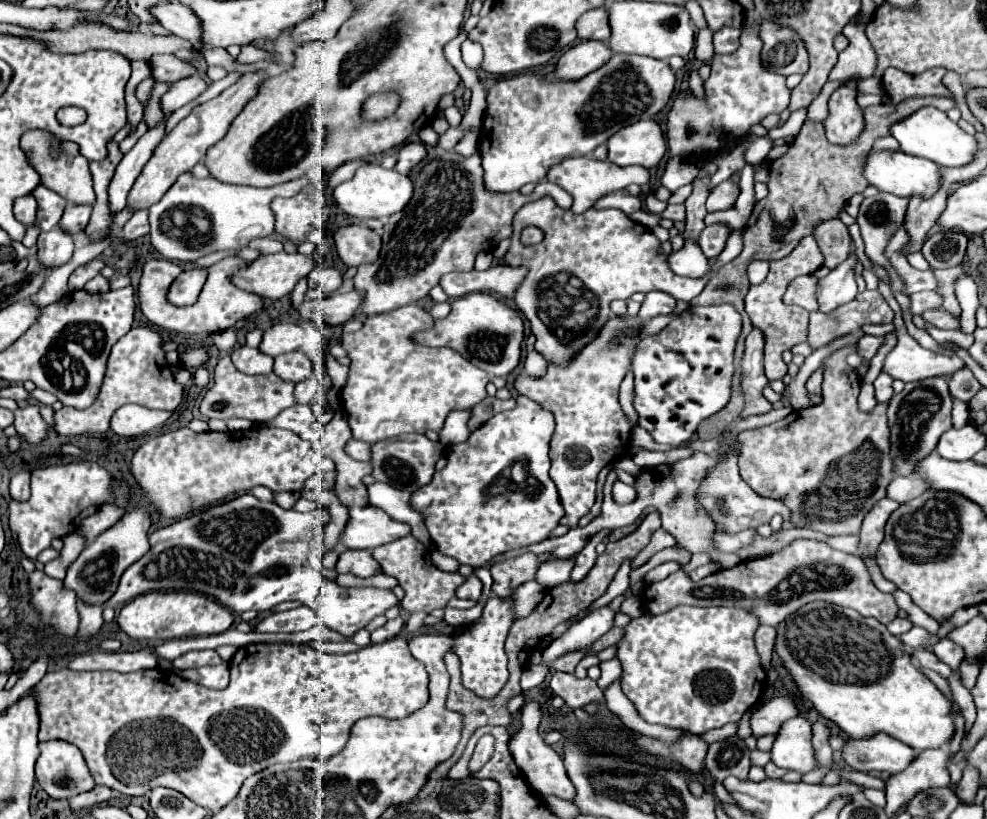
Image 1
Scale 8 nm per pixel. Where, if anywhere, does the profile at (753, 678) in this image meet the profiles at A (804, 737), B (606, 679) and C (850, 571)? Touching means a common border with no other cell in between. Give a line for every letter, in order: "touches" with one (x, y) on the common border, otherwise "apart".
A: apart
B: touches (620, 665)
C: touches (705, 607)

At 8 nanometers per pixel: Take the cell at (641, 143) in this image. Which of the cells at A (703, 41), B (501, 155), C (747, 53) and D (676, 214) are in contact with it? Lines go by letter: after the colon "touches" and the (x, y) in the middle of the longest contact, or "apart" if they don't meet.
A: apart
B: touches (627, 125)
C: touches (666, 144)
D: apart

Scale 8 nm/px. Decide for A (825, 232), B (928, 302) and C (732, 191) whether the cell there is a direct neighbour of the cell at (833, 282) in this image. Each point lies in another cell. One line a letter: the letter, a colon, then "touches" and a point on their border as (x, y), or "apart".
A: touches (843, 261)
B: apart
C: apart

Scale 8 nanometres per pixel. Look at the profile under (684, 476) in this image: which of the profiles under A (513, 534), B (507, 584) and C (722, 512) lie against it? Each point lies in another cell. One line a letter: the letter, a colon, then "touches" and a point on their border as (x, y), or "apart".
A: touches (527, 545)
B: touches (522, 552)
C: touches (695, 499)

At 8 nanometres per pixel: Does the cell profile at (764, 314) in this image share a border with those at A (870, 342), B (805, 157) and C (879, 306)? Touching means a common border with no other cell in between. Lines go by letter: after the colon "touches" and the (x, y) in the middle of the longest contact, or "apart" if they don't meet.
A: apart
B: touches (745, 309)
C: touches (807, 326)

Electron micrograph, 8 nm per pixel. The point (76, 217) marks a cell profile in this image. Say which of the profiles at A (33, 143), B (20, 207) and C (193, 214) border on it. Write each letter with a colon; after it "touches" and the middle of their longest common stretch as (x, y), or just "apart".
A: touches (79, 204)
B: apart
C: apart

